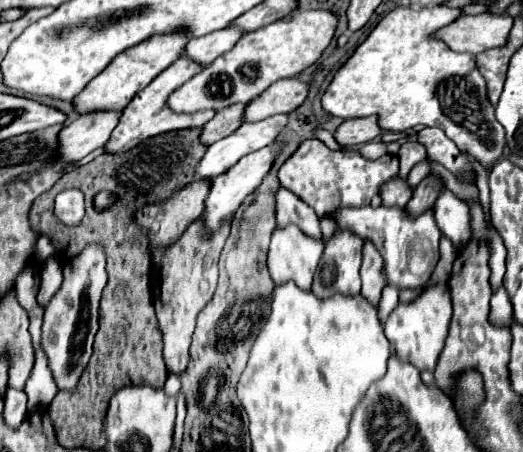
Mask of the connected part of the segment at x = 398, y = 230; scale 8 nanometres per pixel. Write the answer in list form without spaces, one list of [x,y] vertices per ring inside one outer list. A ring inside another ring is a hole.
[[[380,205],[378,209],[344,207],[344,211],[334,211],[328,217],[336,221],[338,231],[350,229],[352,233],[360,235],[362,239],[370,239],[376,245],[376,249],[384,259],[384,277],[388,285],[394,285],[398,289],[420,289],[428,283],[440,259],[440,253],[438,253],[440,229],[436,225],[432,209],[422,213],[420,217],[408,217],[398,207],[384,207],[384,205]]]

